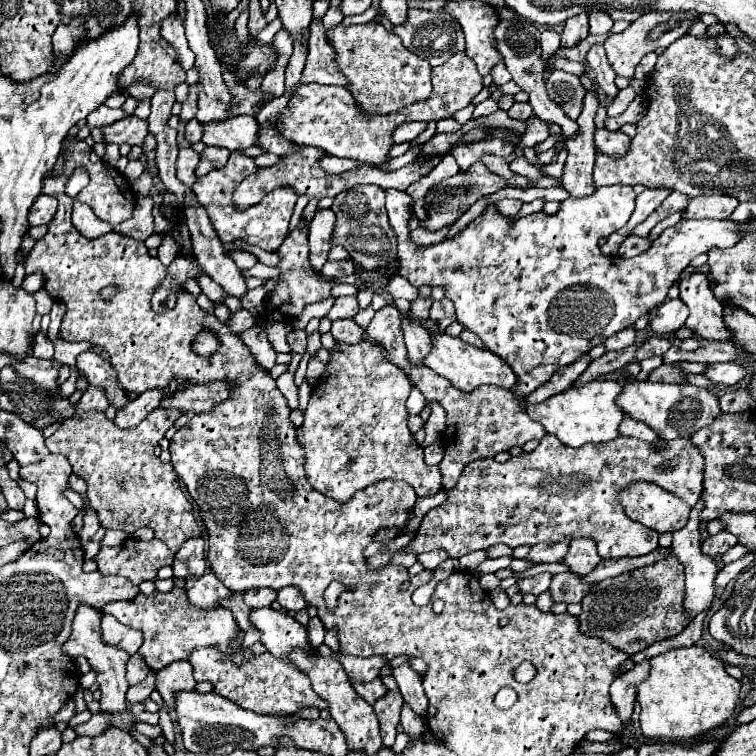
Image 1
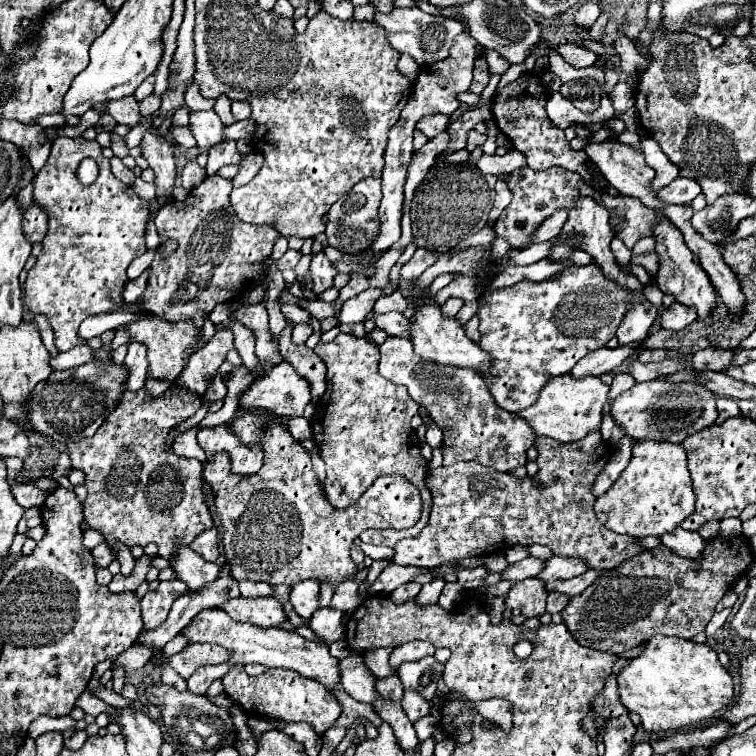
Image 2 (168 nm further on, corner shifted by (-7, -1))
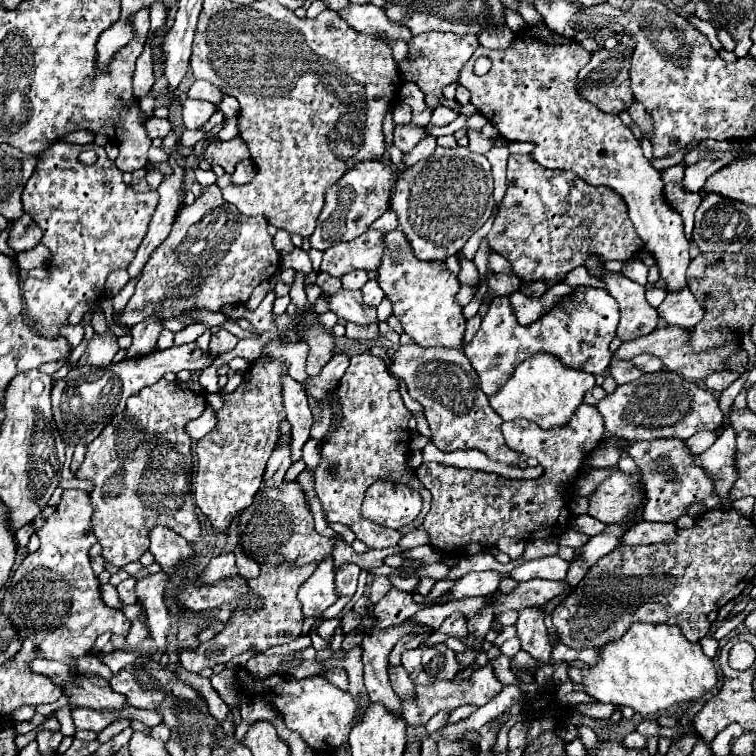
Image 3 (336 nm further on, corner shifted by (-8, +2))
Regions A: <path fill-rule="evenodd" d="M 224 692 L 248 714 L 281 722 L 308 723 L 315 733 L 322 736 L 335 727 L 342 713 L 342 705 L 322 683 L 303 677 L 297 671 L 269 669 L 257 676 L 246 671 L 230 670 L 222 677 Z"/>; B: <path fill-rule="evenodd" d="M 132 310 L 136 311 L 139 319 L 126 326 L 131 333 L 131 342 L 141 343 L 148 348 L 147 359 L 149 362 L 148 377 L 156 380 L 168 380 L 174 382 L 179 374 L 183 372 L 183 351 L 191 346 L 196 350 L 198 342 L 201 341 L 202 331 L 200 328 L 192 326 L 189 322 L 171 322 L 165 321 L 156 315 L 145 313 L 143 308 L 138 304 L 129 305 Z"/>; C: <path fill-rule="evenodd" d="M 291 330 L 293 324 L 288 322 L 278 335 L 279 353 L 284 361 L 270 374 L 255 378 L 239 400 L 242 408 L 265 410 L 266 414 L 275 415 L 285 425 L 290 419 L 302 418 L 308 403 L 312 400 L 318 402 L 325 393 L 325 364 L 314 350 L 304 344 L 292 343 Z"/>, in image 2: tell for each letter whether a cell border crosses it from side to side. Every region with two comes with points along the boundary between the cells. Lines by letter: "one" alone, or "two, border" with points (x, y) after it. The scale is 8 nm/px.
A: one
B: one
C: two, border (283, 362), (287, 362), (310, 383), (310, 393), (313, 399)

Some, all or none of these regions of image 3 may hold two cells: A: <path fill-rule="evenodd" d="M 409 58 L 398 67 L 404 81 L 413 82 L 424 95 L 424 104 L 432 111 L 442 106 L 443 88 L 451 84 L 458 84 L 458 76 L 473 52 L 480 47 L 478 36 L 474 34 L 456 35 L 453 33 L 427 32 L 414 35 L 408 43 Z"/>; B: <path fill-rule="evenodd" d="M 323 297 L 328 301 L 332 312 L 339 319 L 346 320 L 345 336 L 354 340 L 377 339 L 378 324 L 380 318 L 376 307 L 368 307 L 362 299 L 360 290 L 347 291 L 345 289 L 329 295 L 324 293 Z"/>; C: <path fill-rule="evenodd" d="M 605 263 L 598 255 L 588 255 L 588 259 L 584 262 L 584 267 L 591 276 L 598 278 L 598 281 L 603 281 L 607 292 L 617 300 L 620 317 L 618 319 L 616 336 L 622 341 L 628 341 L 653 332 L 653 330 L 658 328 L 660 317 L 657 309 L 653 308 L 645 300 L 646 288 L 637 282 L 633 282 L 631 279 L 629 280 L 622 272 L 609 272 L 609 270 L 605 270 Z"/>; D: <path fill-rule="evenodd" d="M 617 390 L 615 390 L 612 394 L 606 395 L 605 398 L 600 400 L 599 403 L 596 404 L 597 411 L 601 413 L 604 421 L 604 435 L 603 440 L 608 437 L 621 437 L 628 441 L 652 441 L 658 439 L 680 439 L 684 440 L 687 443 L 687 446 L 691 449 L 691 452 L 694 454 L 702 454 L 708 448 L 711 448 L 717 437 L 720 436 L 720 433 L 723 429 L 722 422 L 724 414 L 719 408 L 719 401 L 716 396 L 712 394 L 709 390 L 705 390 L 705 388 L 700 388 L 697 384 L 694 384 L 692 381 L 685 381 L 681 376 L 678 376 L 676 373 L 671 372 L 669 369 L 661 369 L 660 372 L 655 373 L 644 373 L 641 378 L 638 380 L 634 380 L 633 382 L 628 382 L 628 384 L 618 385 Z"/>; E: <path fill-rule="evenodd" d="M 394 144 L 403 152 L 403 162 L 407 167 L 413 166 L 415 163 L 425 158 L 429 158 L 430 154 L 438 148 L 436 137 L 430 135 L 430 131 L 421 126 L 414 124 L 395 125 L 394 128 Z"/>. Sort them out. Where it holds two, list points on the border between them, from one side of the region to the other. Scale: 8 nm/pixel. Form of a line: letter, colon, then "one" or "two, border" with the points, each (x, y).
A: one
B: two, border (347, 322), (352, 321), (360, 325), (375, 323), (377, 325)
C: one
D: two, border (721, 426), (695, 433), (686, 441)
E: two, border (430, 136), (424, 137), (404, 155)

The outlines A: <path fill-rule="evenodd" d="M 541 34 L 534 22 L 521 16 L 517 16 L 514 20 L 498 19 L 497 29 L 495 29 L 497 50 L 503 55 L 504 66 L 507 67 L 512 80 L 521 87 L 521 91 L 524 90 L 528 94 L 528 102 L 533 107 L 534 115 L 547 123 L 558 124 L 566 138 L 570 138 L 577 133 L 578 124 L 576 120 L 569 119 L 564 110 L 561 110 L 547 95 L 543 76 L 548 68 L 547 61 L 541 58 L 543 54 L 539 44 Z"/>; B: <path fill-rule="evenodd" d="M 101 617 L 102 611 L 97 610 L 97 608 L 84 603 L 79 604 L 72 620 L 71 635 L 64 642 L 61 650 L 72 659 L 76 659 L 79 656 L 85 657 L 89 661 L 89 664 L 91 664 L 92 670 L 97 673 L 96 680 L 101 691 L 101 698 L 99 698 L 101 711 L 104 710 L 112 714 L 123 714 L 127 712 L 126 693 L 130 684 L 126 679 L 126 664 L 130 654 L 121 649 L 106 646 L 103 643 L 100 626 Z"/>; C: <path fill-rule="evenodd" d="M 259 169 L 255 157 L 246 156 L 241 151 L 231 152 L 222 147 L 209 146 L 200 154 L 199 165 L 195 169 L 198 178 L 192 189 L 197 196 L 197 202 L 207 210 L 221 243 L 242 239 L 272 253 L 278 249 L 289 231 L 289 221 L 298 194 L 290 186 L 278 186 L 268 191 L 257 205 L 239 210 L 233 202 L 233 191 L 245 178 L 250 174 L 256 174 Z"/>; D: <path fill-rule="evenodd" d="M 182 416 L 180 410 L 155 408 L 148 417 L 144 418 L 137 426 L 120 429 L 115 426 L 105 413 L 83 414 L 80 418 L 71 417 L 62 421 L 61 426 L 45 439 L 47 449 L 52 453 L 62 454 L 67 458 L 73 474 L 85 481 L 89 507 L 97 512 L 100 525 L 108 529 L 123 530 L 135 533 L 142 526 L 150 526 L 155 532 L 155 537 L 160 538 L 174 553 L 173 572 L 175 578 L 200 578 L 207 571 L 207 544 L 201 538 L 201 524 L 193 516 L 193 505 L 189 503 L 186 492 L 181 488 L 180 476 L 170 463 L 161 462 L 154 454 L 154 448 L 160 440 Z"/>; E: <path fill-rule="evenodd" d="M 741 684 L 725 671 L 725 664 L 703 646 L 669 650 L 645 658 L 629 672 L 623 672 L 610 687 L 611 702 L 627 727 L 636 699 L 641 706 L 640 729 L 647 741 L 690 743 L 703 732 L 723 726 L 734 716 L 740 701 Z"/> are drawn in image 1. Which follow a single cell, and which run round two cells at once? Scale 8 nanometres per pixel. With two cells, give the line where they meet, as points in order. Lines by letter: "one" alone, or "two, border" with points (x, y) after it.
A: one
B: one
C: two, border (231, 152), (223, 167), (213, 169), (209, 173), (198, 177)
D: two, border (200, 537), (187, 539), (175, 553)
E: two, border (650, 658), (649, 673), (636, 688), (636, 698)

